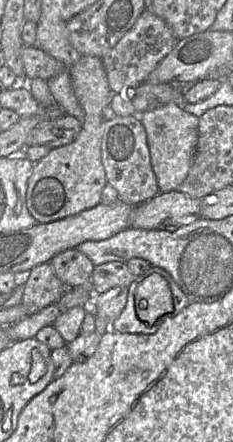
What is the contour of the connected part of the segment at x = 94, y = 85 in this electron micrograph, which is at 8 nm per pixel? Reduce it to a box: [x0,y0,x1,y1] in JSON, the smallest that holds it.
[26,55,112,223]

